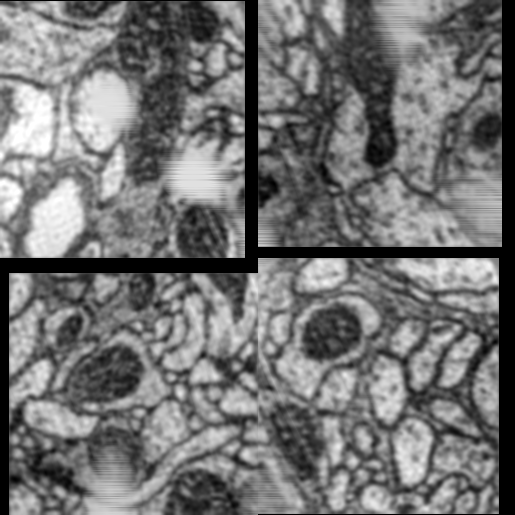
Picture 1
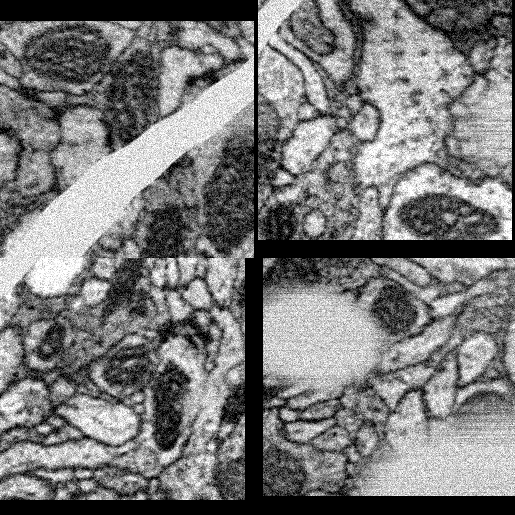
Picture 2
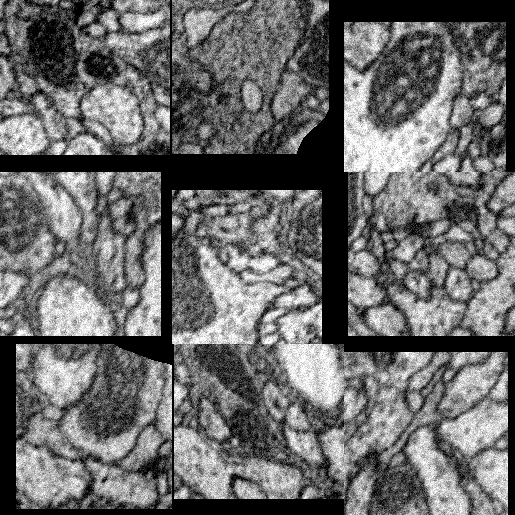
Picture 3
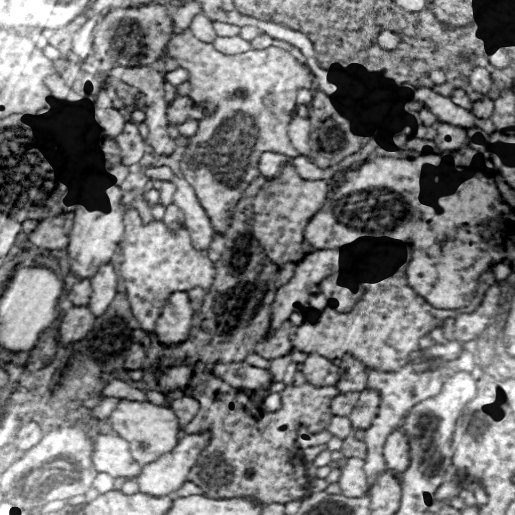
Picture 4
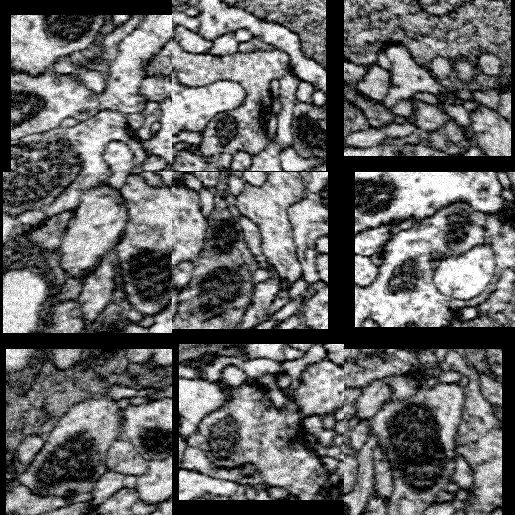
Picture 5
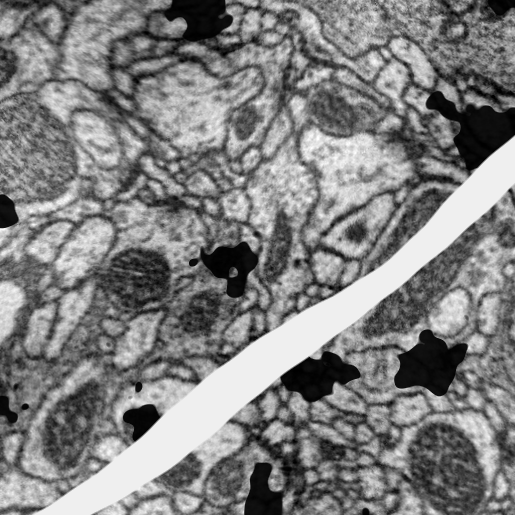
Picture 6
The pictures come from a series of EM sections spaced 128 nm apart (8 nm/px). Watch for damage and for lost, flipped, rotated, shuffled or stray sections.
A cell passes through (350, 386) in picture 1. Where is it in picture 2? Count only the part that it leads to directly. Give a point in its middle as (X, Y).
(419, 348)

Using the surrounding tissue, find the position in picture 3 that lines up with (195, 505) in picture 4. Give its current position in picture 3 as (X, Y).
(379, 461)

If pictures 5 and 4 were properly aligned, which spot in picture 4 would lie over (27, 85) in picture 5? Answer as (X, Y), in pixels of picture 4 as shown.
(19, 64)

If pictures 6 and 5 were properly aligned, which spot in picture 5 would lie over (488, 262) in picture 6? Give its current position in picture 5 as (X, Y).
(501, 234)

